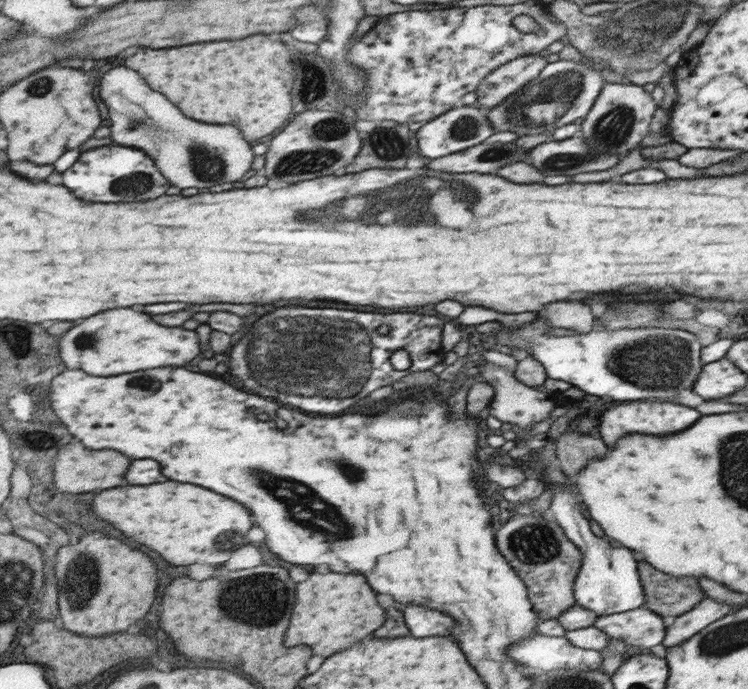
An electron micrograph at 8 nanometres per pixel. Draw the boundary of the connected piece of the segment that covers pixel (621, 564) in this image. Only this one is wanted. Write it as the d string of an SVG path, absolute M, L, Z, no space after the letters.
M543 478L544 484L547 488L554 488L554 496L550 502L550 510L554 513L557 523L563 528L565 535L581 550L583 559L581 560L582 566L579 570L578 576L575 580L574 594L578 605L595 612L597 616L606 616L609 614L628 612L635 608L640 608L645 603L645 596L643 589L641 588L641 580L639 579L638 572L638 558L639 556L629 548L612 547L607 538L602 538L594 535L588 524L588 520L582 515L580 496L575 495L571 488L568 488L570 482L566 484L560 484L551 482L550 480Z

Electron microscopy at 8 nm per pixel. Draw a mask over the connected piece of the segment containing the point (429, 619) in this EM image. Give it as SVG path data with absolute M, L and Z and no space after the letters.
M398 604L398 610L404 612L406 626L412 630L412 636L416 638L426 638L426 636L444 636L454 640L452 628L454 628L454 618L438 612L438 610L428 610L424 606L416 604Z

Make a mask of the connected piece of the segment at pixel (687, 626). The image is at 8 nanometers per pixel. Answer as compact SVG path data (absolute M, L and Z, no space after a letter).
M704 597L692 610L668 621L663 645L668 648L688 640L708 624L724 618L730 610L732 608L728 604Z

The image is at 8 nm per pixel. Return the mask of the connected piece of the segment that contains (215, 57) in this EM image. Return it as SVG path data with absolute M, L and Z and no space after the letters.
M248 36L244 40L162 50L138 48L136 54L126 58L124 66L142 74L152 90L164 94L188 118L206 124L234 124L248 142L276 132L292 114L290 90L298 68L292 64L292 48L274 36Z

